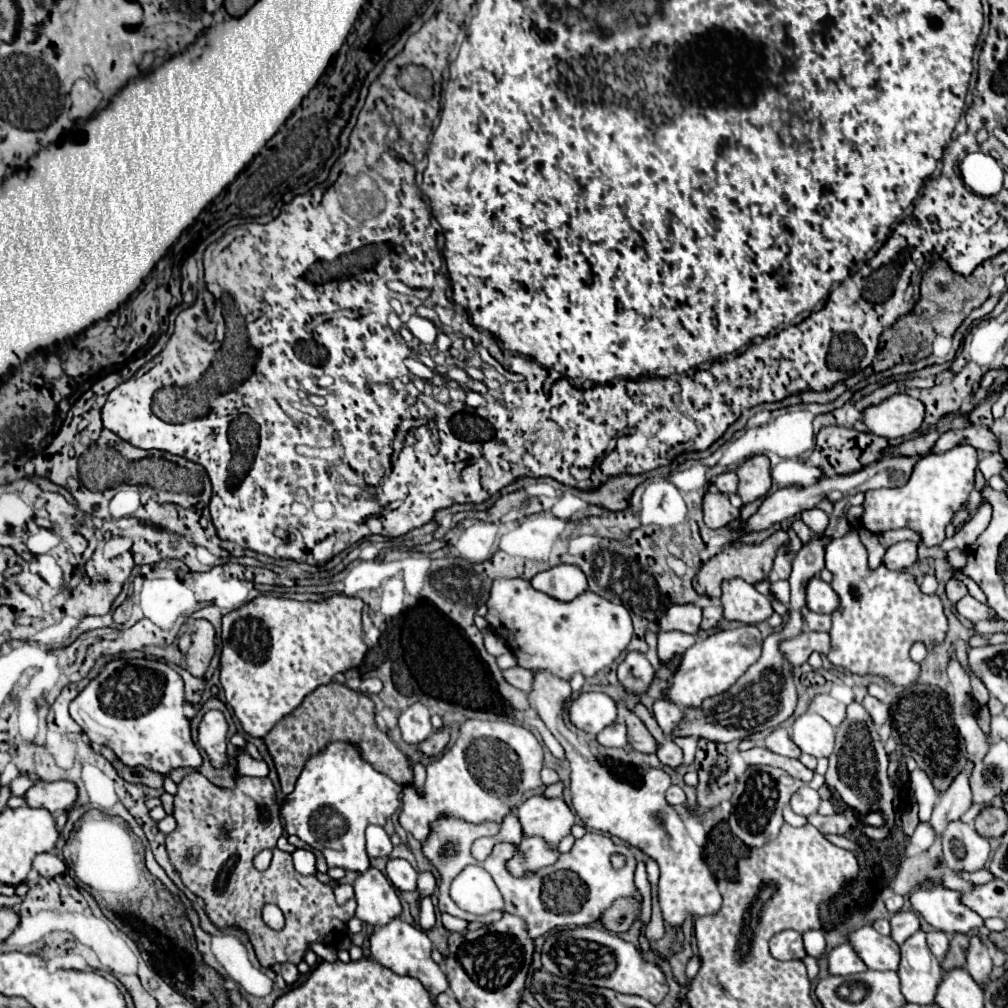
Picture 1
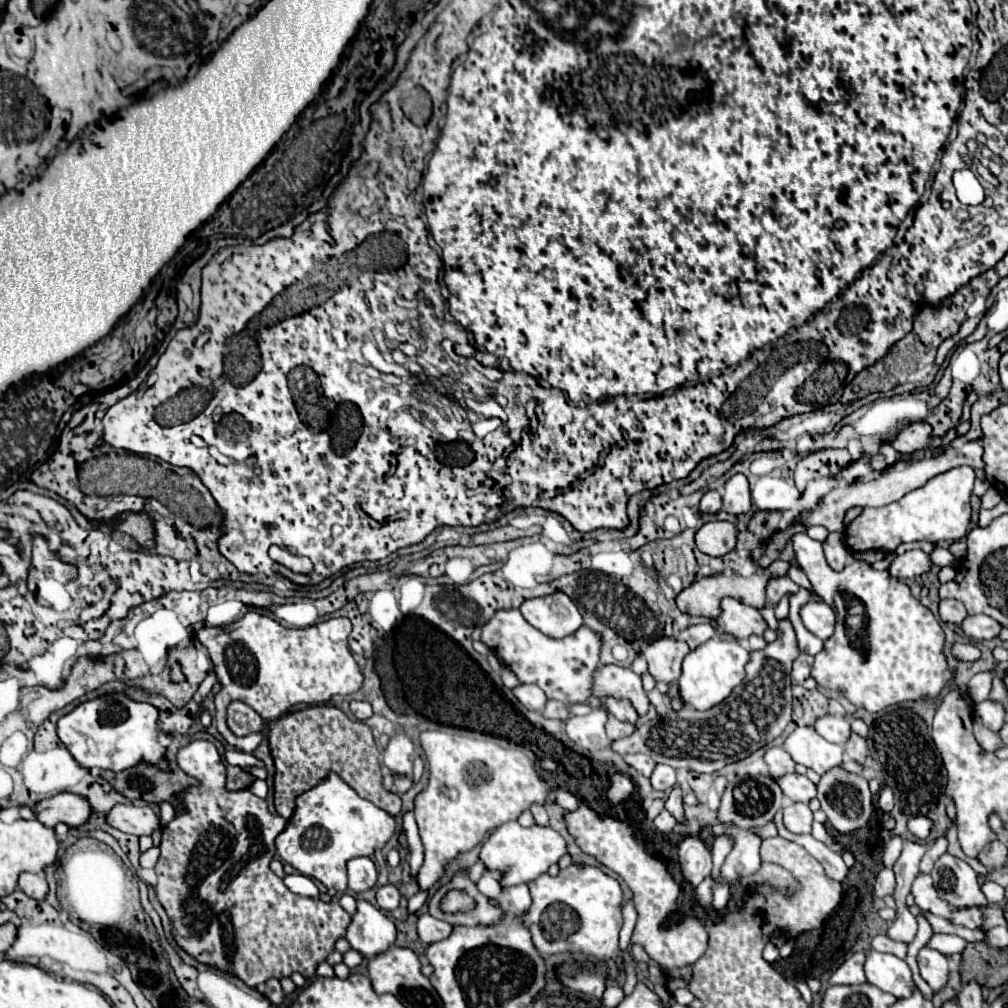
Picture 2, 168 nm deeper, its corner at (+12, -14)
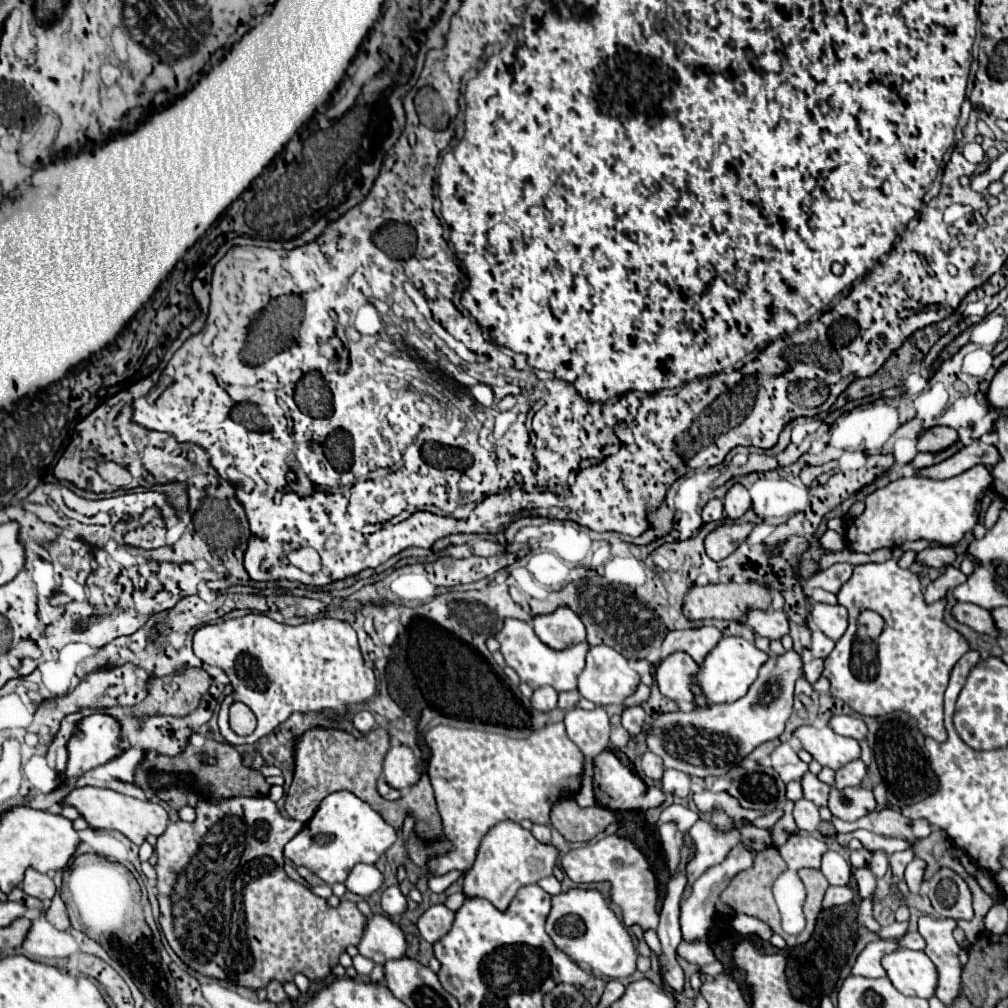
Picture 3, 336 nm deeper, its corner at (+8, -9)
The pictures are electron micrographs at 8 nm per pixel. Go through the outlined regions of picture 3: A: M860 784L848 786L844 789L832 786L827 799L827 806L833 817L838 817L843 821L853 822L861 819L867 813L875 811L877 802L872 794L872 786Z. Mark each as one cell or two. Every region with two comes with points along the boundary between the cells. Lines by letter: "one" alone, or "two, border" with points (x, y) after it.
A: one

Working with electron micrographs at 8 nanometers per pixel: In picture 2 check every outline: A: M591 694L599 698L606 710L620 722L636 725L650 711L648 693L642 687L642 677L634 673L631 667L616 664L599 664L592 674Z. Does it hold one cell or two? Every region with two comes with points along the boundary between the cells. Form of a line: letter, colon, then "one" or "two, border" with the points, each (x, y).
A: two, border (602, 701), (607, 696), (619, 699), (626, 698), (641, 718)

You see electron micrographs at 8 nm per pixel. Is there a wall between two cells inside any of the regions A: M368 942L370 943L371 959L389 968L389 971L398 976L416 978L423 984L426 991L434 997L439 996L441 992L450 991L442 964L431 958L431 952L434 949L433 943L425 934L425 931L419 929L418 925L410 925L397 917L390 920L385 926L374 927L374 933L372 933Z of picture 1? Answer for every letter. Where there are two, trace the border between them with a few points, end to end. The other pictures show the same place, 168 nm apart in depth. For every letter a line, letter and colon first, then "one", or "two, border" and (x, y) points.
A: one

